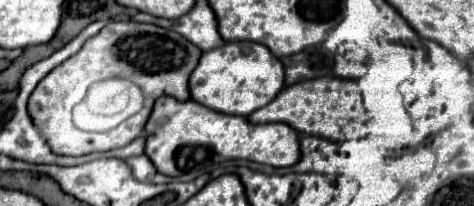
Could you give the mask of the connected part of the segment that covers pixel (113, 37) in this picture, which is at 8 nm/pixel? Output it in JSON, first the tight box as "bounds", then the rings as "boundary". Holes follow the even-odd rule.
{"bounds":[29,20,203,156],"boundary":[[[133,20],[109,22],[97,36],[89,38],[75,56],[67,58],[61,66],[51,70],[37,84],[37,88],[33,90],[29,98],[29,114],[33,116],[35,126],[43,132],[43,136],[47,138],[55,154],[83,156],[91,152],[121,148],[143,134],[147,116],[151,114],[153,104],[161,94],[175,96],[177,100],[191,98],[189,76],[199,64],[201,56],[203,52],[175,30],[159,28],[153,24],[139,24]],[[123,76],[129,76],[131,80],[135,80],[145,94],[145,106],[139,110],[139,114],[129,116],[125,122],[121,122],[117,128],[109,132],[79,130],[71,120],[71,110],[75,104],[83,100],[87,88],[97,80],[123,78]]]}

